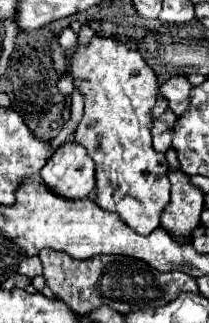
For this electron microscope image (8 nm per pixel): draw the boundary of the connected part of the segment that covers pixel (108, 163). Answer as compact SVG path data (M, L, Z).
M95 35L87 47L79 45L71 63L65 61L65 53L57 41L51 41L51 53L59 75L71 73L75 77L75 87L79 87L81 93L85 95L85 113L79 127L75 129L75 141L87 149L87 153L97 165L97 175L95 175L97 205L101 205L107 211L119 213L119 217L137 233L141 235L151 233L155 227L159 227L161 209L169 203L169 191L171 191L167 179L169 163L165 159L165 153L157 153L151 145L151 127L153 127L151 111L155 107L155 99L159 93L155 73L137 51L131 51L125 45L117 45L109 37Z

